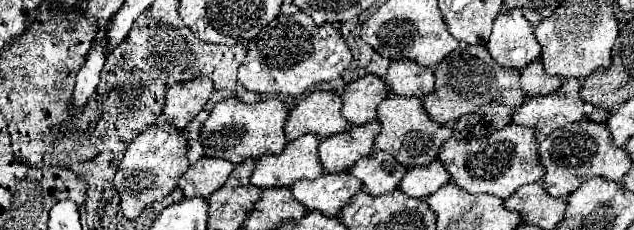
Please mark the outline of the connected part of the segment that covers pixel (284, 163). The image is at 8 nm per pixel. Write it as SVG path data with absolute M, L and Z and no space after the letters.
M301 136L293 142L287 142L281 154L265 152L257 162L251 174L251 184L257 188L283 188L295 180L323 174L321 162L317 160L317 136Z

